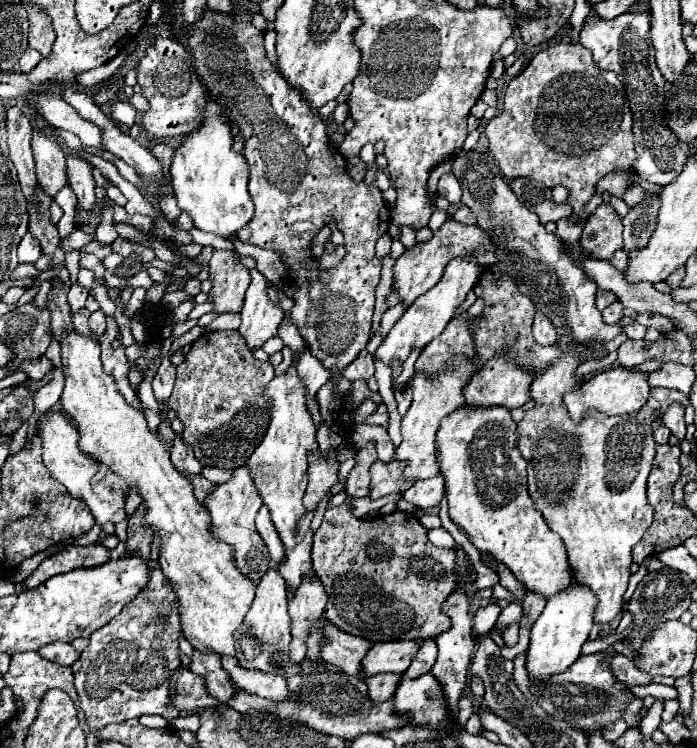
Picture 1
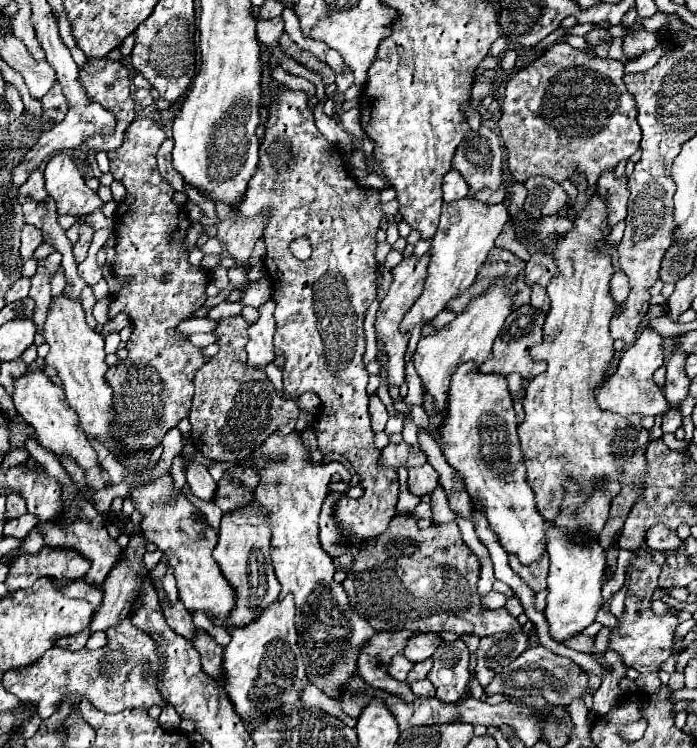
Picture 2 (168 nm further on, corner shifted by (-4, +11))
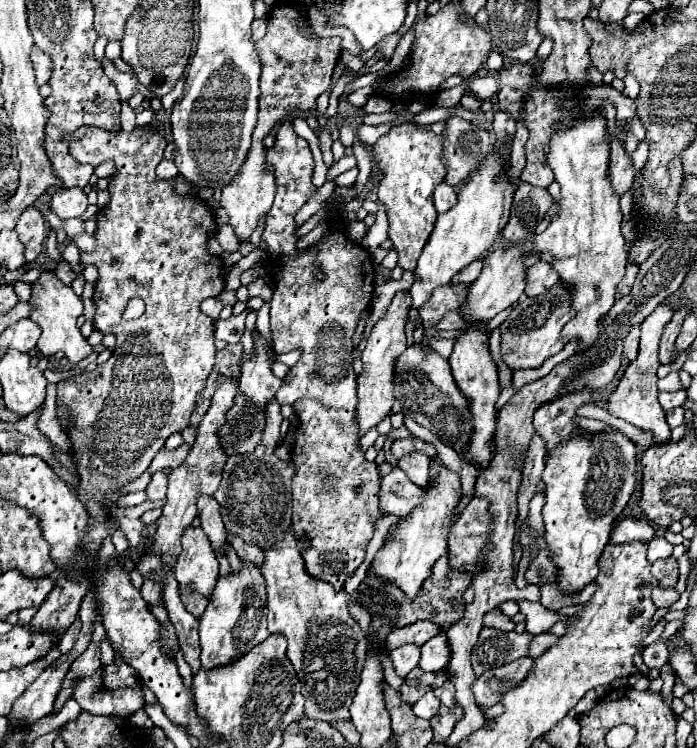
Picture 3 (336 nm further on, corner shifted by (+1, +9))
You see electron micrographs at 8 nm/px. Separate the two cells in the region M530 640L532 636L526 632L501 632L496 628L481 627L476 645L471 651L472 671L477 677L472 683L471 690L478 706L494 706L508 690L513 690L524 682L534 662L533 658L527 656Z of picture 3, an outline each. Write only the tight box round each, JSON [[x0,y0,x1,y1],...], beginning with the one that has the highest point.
[[471,626,532,677],[471,656,533,708]]

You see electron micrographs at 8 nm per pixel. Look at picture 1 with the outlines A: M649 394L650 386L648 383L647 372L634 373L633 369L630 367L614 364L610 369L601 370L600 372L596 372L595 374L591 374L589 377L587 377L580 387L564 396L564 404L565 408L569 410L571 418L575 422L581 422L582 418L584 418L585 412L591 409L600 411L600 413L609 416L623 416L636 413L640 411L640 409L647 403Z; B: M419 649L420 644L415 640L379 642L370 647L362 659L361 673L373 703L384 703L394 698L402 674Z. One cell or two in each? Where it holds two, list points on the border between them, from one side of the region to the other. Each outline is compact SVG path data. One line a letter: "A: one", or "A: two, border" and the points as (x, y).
A: one
B: two, border (401, 674), (381, 672), (368, 676), (365, 679)

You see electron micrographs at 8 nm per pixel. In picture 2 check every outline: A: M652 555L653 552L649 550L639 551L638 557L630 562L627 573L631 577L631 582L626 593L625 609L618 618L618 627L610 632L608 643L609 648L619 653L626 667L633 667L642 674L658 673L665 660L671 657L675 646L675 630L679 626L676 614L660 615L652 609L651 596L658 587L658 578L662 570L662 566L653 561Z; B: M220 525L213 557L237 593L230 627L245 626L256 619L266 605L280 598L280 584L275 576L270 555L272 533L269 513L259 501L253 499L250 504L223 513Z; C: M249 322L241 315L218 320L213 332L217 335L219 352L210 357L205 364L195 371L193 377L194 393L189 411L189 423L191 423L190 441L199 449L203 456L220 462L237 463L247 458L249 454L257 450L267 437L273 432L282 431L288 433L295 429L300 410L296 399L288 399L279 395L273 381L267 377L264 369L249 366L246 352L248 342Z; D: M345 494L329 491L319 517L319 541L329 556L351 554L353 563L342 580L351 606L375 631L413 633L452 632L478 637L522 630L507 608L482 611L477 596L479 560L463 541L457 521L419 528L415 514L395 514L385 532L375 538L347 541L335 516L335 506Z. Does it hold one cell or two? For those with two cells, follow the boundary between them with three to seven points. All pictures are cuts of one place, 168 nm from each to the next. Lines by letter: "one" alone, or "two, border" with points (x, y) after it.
A: one
B: one
C: one
D: one

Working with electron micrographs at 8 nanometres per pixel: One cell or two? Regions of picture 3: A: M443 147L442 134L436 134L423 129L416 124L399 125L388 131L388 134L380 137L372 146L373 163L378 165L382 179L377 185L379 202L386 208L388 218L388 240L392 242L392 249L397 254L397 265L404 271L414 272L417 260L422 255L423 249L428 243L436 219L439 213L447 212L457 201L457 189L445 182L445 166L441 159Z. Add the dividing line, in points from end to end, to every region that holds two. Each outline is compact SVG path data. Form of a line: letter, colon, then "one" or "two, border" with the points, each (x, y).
A: two, border (444, 181), (432, 193), (433, 207), (438, 213)

